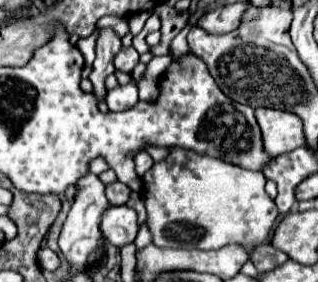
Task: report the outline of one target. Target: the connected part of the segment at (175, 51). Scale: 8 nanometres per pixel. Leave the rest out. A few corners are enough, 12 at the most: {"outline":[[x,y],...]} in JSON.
{"outline":[[192,25],[172,39],[170,53],[174,59],[190,53],[186,33]]}

